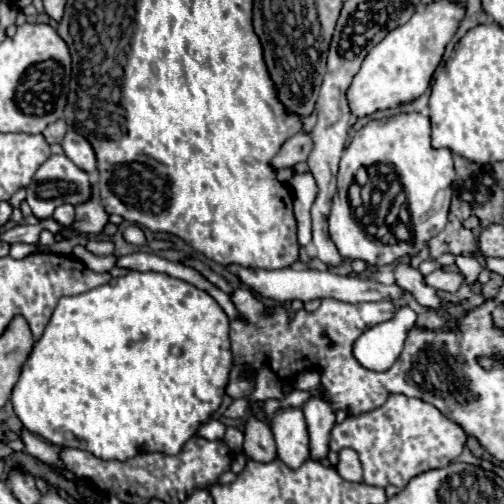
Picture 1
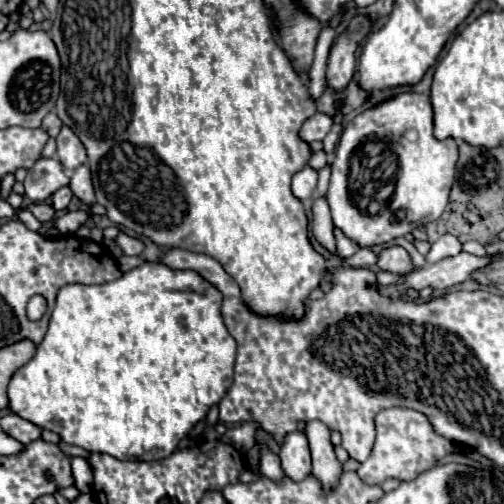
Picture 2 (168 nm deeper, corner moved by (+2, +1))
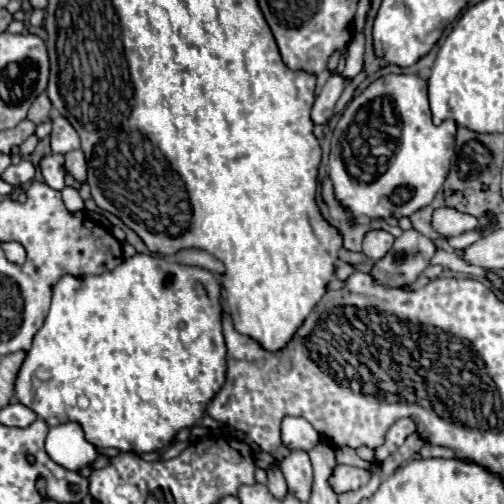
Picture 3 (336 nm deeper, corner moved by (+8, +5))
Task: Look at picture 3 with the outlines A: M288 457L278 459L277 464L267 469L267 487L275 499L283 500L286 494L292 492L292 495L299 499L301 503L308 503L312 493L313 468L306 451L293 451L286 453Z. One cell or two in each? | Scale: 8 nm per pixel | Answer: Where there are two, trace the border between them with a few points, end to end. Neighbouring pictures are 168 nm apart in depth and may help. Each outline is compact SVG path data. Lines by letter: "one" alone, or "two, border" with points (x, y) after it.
A: two, border (277, 464), (284, 478), (289, 491)

